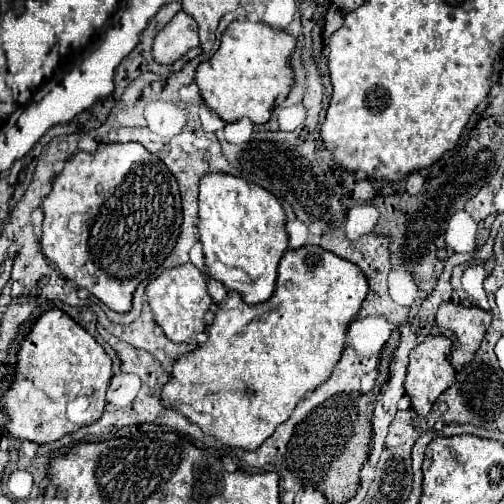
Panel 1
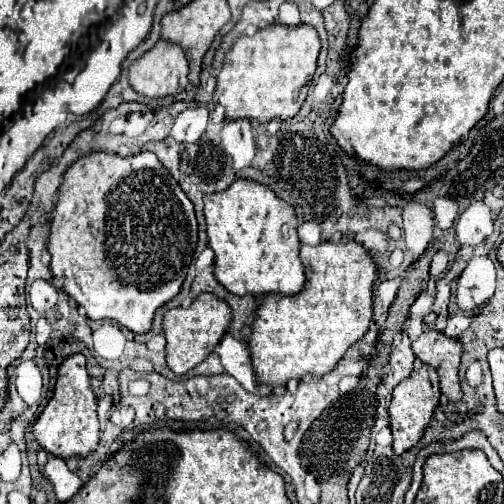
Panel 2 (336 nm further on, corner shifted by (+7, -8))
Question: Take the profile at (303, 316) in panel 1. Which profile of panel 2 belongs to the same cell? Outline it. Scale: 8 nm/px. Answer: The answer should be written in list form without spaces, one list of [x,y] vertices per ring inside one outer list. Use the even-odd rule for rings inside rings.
[[[354,240],[336,242],[336,244],[320,242],[318,246],[304,244],[300,248],[300,258],[306,268],[304,290],[294,296],[268,294],[264,302],[258,306],[258,316],[252,322],[252,334],[246,338],[256,376],[260,384],[268,388],[284,386],[292,378],[302,380],[306,372],[310,372],[316,378],[328,374],[340,362],[346,350],[366,334],[368,324],[372,320],[372,312],[374,312],[372,290],[374,290],[374,282],[378,280],[378,268],[374,258],[362,244]]]

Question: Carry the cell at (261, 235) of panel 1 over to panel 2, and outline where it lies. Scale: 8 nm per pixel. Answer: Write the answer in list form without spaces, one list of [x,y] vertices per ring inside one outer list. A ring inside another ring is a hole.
[[[236,180],[228,190],[204,196],[204,216],[208,246],[214,250],[214,276],[216,280],[236,296],[262,296],[272,292],[298,294],[304,288],[304,264],[300,260],[300,240],[296,234],[296,212],[294,208],[280,200],[268,186],[252,180]]]

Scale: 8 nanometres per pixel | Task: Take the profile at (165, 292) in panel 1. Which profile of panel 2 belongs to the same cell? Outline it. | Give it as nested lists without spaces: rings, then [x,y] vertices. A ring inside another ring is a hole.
[[[200,294],[188,308],[174,308],[164,316],[164,334],[166,334],[166,362],[174,374],[186,374],[194,366],[206,360],[214,352],[216,344],[228,332],[232,320],[232,310],[224,300],[218,300],[212,294]]]

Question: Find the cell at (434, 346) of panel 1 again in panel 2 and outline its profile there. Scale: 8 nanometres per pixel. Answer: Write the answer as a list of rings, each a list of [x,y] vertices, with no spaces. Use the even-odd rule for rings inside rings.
[[[426,364],[420,370],[414,370],[406,380],[402,380],[394,388],[388,414],[390,414],[390,430],[392,430],[392,438],[394,438],[392,450],[396,450],[398,456],[408,452],[410,448],[414,448],[418,444],[424,430],[428,428],[428,422],[434,414],[434,408],[438,406],[438,400],[440,400],[438,374],[436,374],[434,368],[430,368]]]

